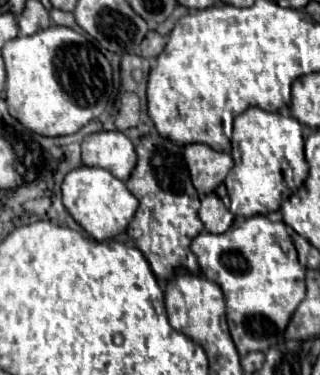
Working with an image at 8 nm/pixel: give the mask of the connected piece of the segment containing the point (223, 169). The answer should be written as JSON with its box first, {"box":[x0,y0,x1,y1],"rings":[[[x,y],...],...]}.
{"box":[183,144,233,195],"rings":[[[204,144],[187,145],[183,149],[183,158],[199,195],[213,193],[233,167],[233,157],[229,153],[219,153]]]}

